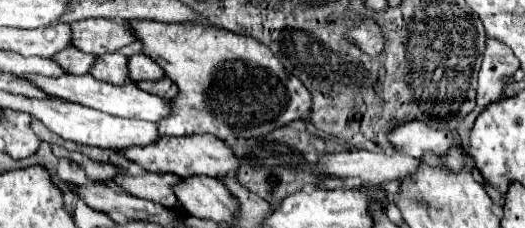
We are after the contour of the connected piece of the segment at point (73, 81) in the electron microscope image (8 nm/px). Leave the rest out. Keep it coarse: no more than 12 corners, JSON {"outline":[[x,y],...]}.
{"outline":[[21,75],[45,93],[127,119],[159,121],[171,99],[87,75]]}

